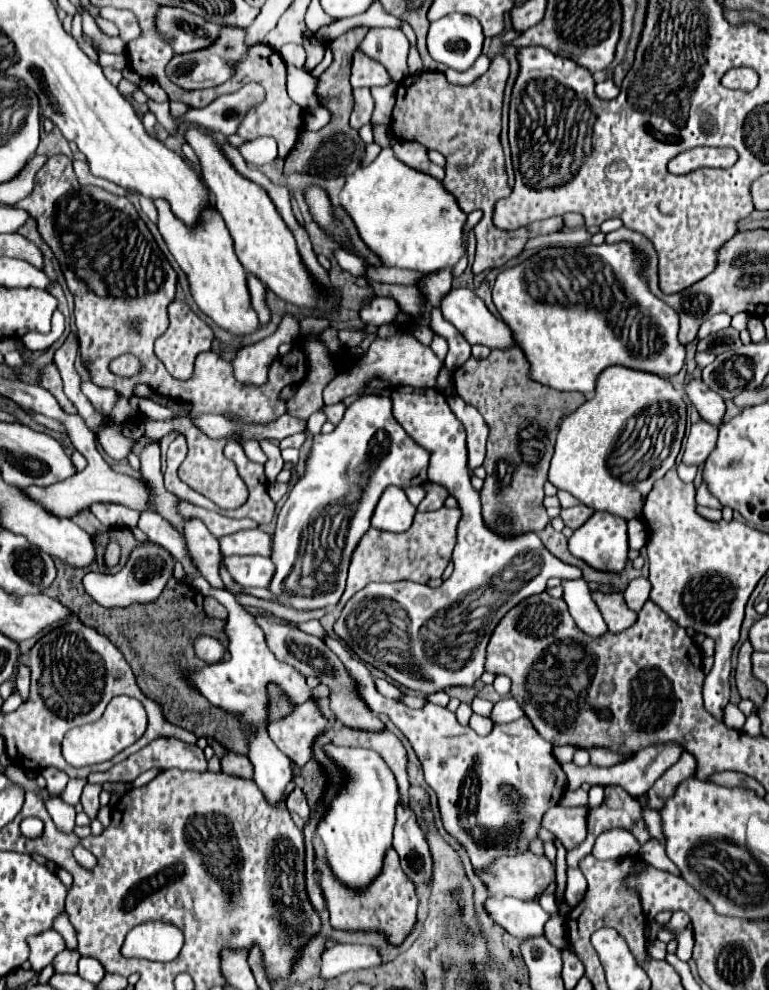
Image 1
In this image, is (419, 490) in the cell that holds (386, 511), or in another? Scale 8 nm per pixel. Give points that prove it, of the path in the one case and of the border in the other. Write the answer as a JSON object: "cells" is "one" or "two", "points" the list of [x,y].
{"cells":"two","points":[[404,489],[405,494],[409,499],[409,502],[411,502],[411,504],[413,504],[413,506],[416,507]]}

